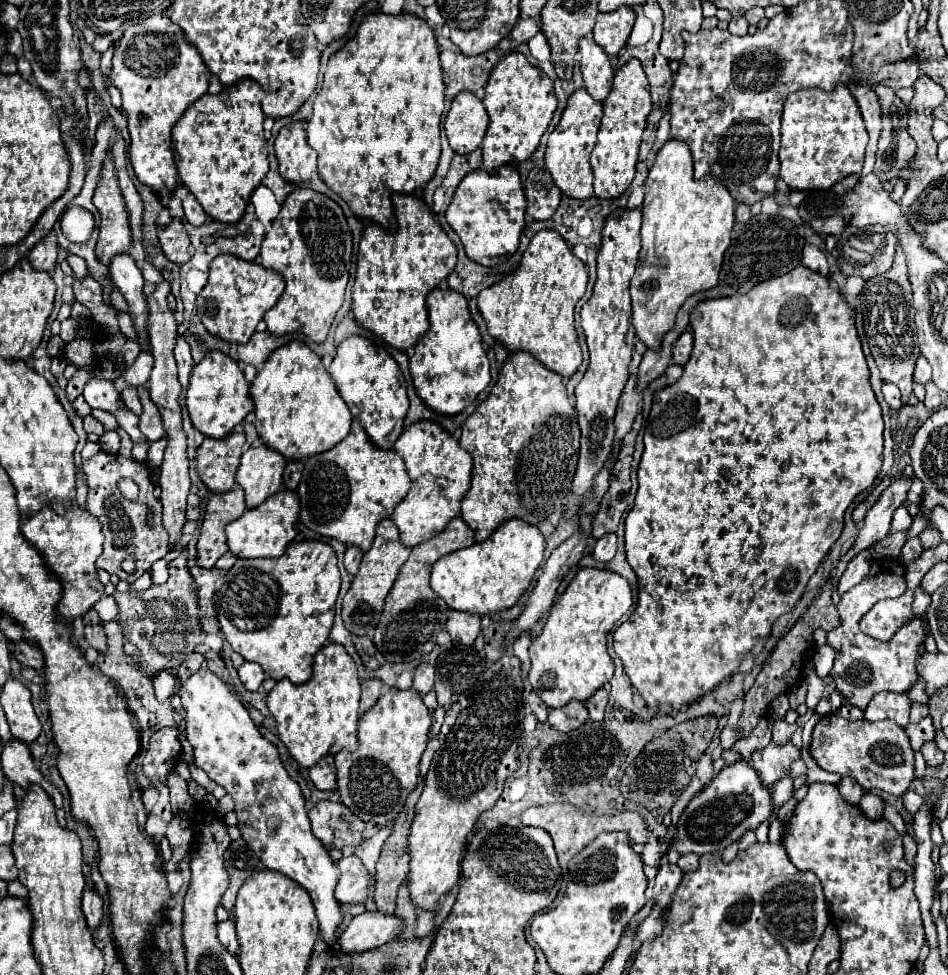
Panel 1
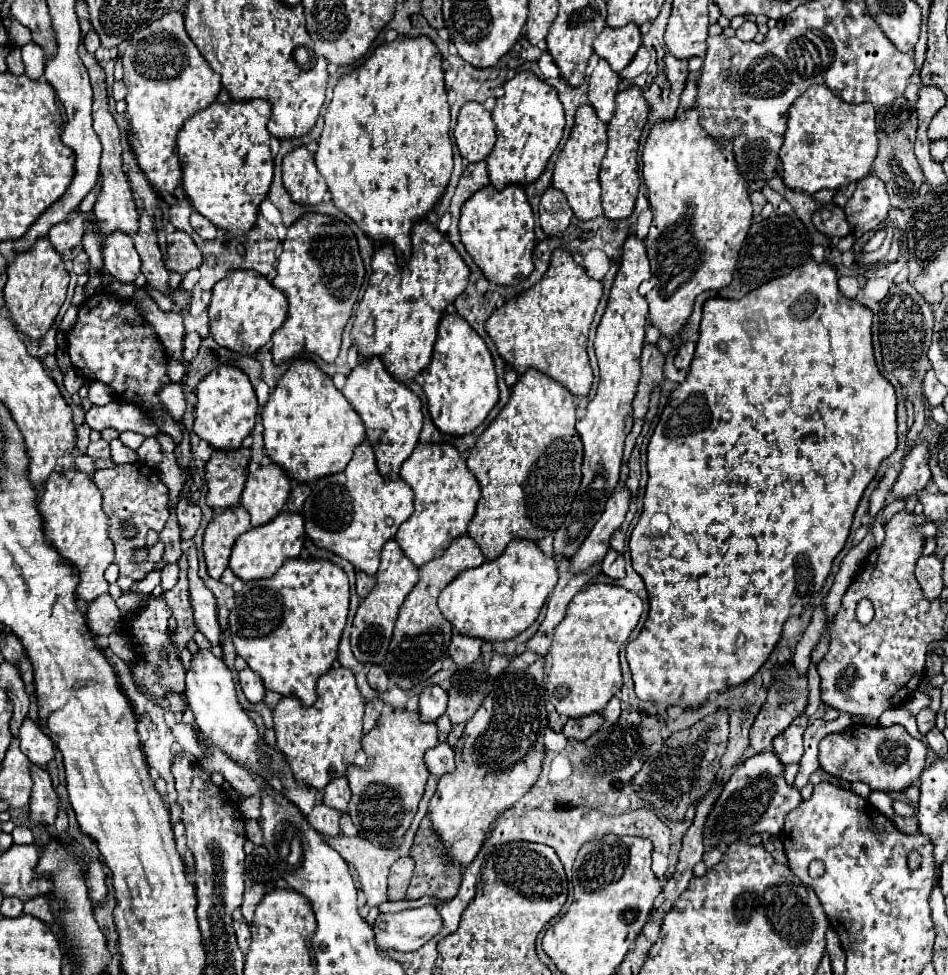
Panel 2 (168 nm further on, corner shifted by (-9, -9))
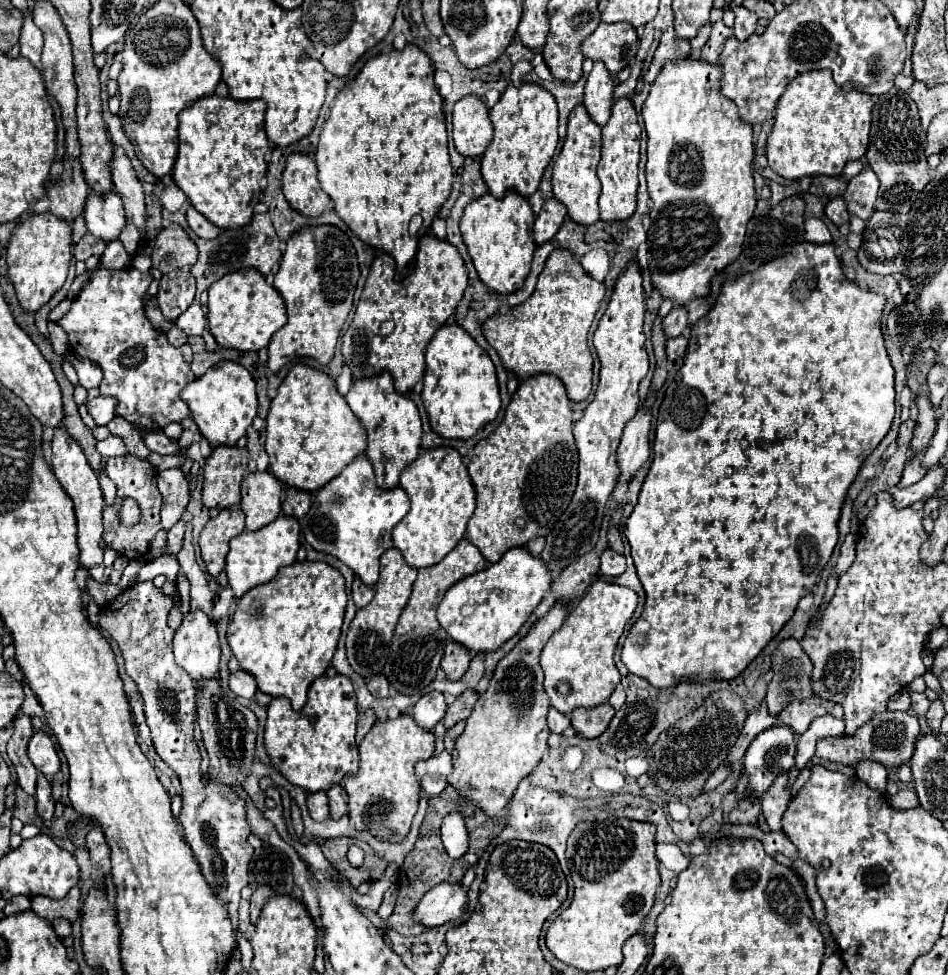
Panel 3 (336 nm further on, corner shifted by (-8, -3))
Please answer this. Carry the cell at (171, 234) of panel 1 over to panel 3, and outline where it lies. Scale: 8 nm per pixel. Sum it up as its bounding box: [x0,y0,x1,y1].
[152,223,198,273]

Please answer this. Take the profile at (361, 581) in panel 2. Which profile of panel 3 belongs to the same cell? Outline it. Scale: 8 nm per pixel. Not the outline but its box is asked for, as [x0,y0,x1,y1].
[352,577,374,609]

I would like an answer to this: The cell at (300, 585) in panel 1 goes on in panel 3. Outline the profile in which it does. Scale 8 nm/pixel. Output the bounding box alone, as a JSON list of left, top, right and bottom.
[228,561,346,709]

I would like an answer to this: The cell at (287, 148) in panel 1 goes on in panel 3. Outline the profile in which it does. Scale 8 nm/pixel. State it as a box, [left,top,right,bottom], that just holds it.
[282,153,332,217]

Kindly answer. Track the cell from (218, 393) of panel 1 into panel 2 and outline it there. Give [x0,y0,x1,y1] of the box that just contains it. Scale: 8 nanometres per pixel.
[193,365,257,451]

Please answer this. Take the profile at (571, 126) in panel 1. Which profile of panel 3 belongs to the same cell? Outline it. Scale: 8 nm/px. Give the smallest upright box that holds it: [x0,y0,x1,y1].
[552,105,602,225]

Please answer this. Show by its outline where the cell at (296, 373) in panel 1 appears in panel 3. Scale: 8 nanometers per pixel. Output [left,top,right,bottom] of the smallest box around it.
[266,363,366,491]

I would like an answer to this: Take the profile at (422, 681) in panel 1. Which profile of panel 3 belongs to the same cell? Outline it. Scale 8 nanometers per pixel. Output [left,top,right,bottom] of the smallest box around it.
[414,691,446,729]

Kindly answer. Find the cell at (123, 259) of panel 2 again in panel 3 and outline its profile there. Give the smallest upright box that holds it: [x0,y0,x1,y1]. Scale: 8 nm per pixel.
[84,193,126,243]

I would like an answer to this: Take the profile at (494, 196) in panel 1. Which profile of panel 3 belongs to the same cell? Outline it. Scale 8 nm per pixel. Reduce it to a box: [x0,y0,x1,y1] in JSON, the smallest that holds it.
[460,191,536,293]

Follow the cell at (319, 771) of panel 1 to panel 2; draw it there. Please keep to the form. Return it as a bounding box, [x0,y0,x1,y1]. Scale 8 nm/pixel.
[323,777,351,813]

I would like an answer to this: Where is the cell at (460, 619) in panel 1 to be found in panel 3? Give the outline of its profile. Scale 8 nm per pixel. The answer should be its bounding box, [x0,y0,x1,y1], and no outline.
[442,641,474,679]

